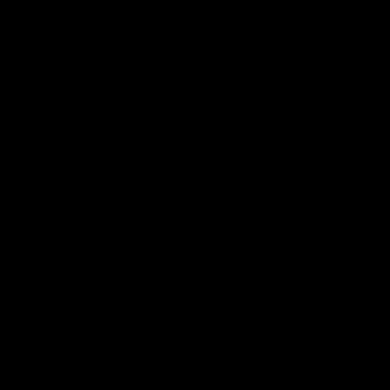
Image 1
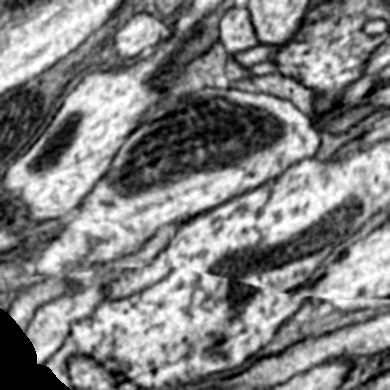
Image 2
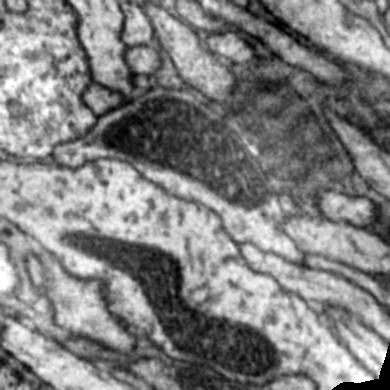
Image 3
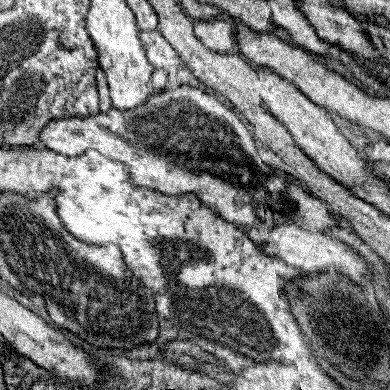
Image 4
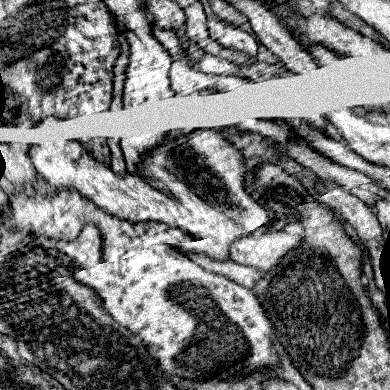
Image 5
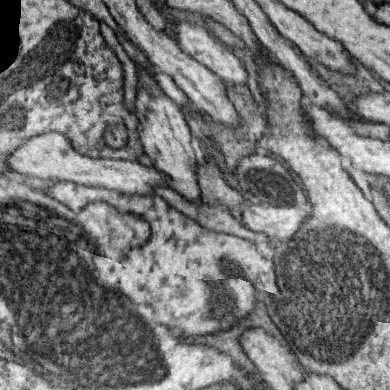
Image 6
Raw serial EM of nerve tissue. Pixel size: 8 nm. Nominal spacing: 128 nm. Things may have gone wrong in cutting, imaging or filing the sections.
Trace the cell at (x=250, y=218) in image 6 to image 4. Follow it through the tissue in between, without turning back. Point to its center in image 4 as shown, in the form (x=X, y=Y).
(x=310, y=252)

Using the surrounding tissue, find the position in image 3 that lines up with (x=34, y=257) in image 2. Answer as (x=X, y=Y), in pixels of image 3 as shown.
(x=325, y=264)

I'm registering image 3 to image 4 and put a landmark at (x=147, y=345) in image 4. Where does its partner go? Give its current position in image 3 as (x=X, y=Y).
(x=151, y=371)

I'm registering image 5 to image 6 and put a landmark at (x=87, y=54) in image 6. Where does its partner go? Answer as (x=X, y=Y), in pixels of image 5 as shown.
(x=89, y=31)

